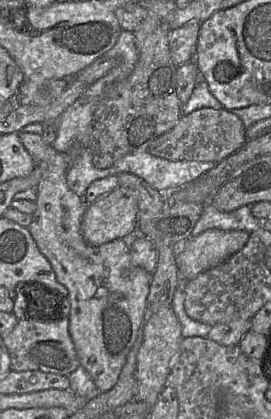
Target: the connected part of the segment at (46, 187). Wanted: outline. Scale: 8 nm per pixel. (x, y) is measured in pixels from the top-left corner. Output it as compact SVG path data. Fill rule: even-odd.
M37 133L19 135L25 149L36 166L45 171L45 177L37 185L36 210L27 227L40 252L50 262L56 278L68 290L70 303L69 333L75 345L80 365L86 369L100 392L110 390L117 382L140 328L146 309L152 273L134 266L131 262L128 239L115 239L94 246L87 243L82 235L81 224L86 211L86 202L67 185L66 173L70 167L69 157L60 153L51 144L44 142Z

